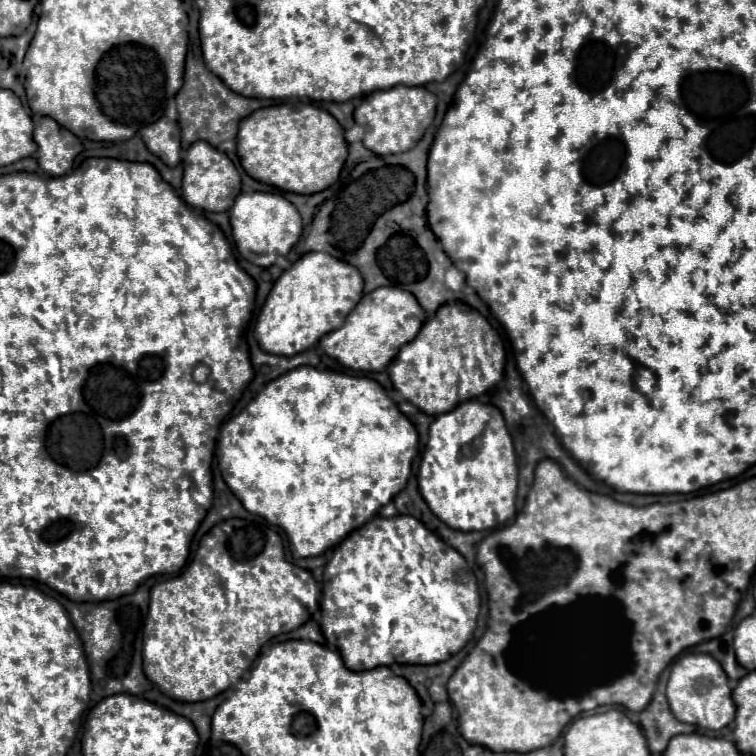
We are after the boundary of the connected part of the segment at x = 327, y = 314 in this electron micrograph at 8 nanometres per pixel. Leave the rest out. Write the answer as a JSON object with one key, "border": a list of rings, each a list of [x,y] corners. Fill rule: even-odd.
{"border":[[[308,252],[292,268],[284,270],[272,286],[256,320],[256,340],[270,354],[294,356],[314,346],[326,332],[342,326],[344,318],[360,302],[362,290],[364,280],[356,266],[324,252]]]}

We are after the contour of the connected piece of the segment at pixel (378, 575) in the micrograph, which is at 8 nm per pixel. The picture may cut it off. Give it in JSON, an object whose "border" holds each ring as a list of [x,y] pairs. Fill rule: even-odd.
{"border":[[[374,516],[372,520],[368,520],[362,528],[354,530],[334,552],[332,560],[326,564],[324,570],[324,579],[322,582],[322,599],[320,602],[322,618],[320,620],[320,628],[324,634],[326,643],[334,646],[340,656],[344,658],[346,666],[350,670],[370,670],[376,666],[390,666],[394,664],[436,664],[436,662],[444,662],[448,660],[452,654],[460,652],[466,642],[472,638],[476,628],[476,621],[480,612],[480,594],[478,592],[478,582],[474,572],[470,570],[470,566],[466,564],[464,556],[460,552],[456,552],[452,546],[448,546],[440,536],[436,536],[432,530],[428,530],[420,520],[416,520],[414,516],[392,516],[392,518],[382,518],[382,516]]]}

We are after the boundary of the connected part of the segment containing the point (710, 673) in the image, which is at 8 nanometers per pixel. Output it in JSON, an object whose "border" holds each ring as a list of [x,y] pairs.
{"border":[[[682,654],[674,664],[666,688],[670,710],[680,722],[696,724],[708,730],[720,730],[734,720],[736,704],[728,686],[728,676],[720,662],[710,654]]]}

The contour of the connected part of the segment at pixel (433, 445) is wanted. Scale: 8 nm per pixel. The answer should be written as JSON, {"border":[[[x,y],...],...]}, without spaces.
{"border":[[[466,400],[466,402],[460,402],[454,410],[440,414],[430,424],[430,440],[428,440],[428,450],[424,448],[424,454],[422,454],[422,462],[418,470],[418,486],[430,510],[444,524],[462,532],[488,530],[488,528],[506,524],[516,516],[516,506],[514,506],[516,484],[518,484],[518,468],[516,468],[512,438],[496,406],[482,404],[478,400]]]}

